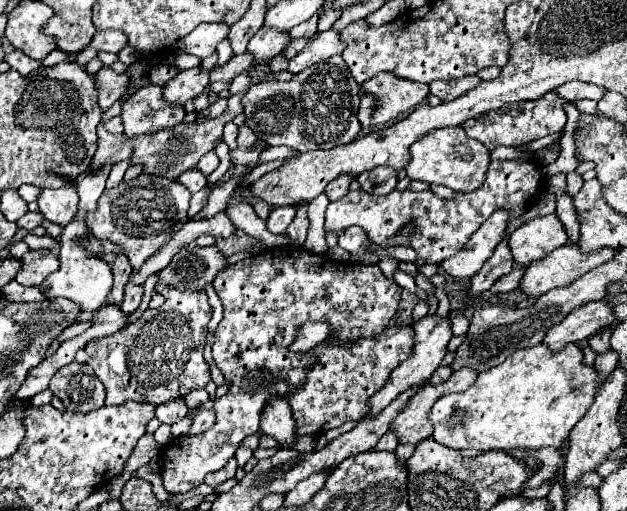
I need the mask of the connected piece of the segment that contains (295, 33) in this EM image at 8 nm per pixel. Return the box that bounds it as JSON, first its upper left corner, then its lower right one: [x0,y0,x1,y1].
[291,16,319,38]

